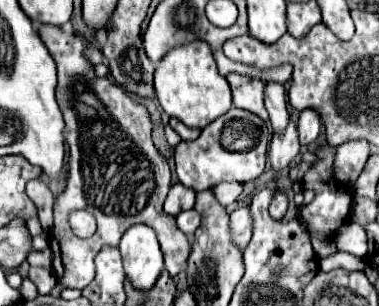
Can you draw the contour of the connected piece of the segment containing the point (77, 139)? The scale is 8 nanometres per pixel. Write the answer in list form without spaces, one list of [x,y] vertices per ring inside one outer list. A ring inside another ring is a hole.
[[[40,25],[40,37],[44,41],[44,45],[48,47],[50,55],[56,61],[58,67],[58,87],[56,87],[56,101],[60,105],[60,111],[64,115],[66,121],[66,143],[70,147],[70,175],[68,175],[68,185],[64,189],[64,193],[56,199],[54,203],[54,227],[52,227],[52,235],[50,235],[50,249],[54,253],[54,271],[56,277],[62,285],[66,287],[74,287],[74,289],[82,289],[86,287],[94,275],[94,257],[96,253],[104,247],[104,245],[112,245],[116,247],[122,231],[126,231],[126,227],[134,225],[134,223],[146,223],[150,227],[154,227],[162,253],[164,257],[164,267],[166,271],[174,277],[180,273],[180,269],[186,265],[188,255],[190,255],[190,241],[188,237],[178,229],[176,219],[172,215],[166,215],[162,211],[164,199],[168,195],[170,189],[170,167],[166,163],[166,159],[158,153],[158,149],[152,143],[150,131],[152,131],[152,123],[150,123],[150,113],[142,103],[136,103],[122,87],[118,87],[114,81],[110,79],[100,79],[94,73],[94,65],[84,57],[86,47],[90,45],[88,39],[80,33],[66,33],[62,27],[54,27],[54,25]],[[140,203],[146,203],[146,207],[140,211]],[[84,209],[88,213],[94,215],[98,229],[92,237],[88,239],[80,239],[74,235],[74,231],[68,225],[68,215],[72,211]]]

